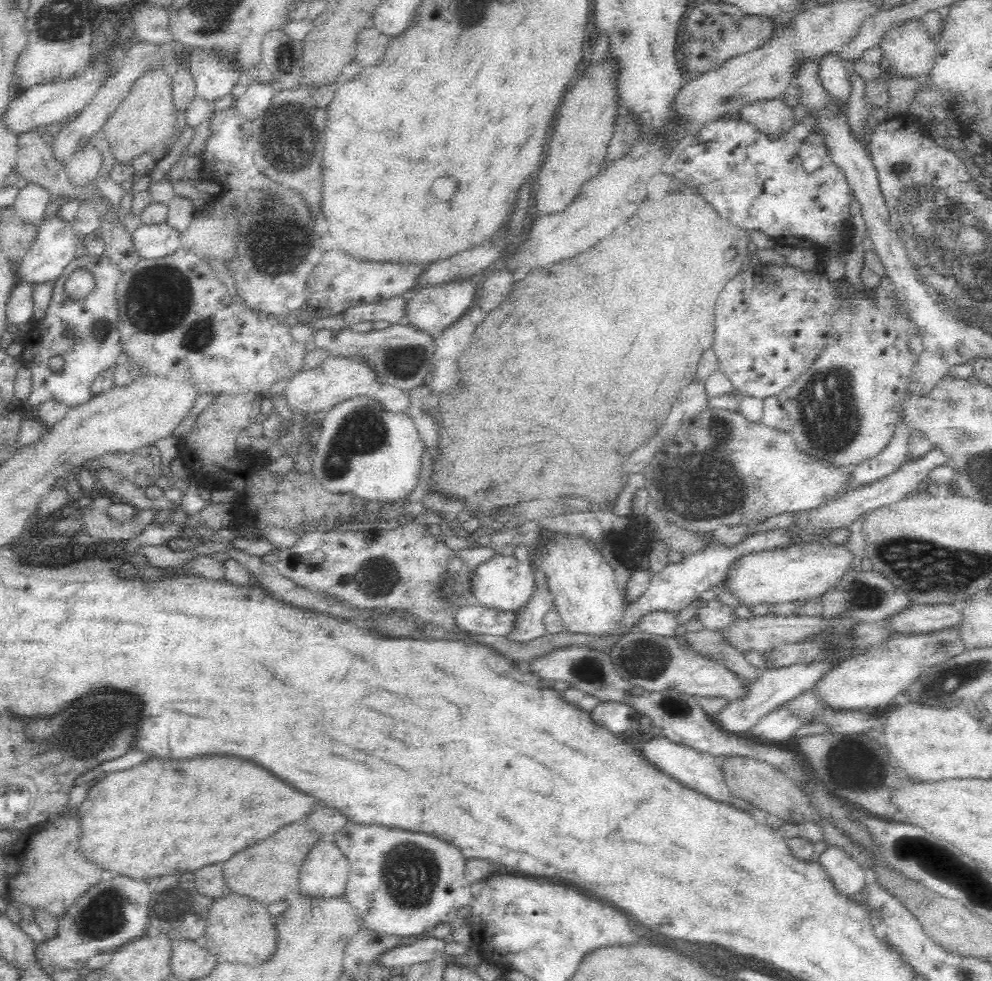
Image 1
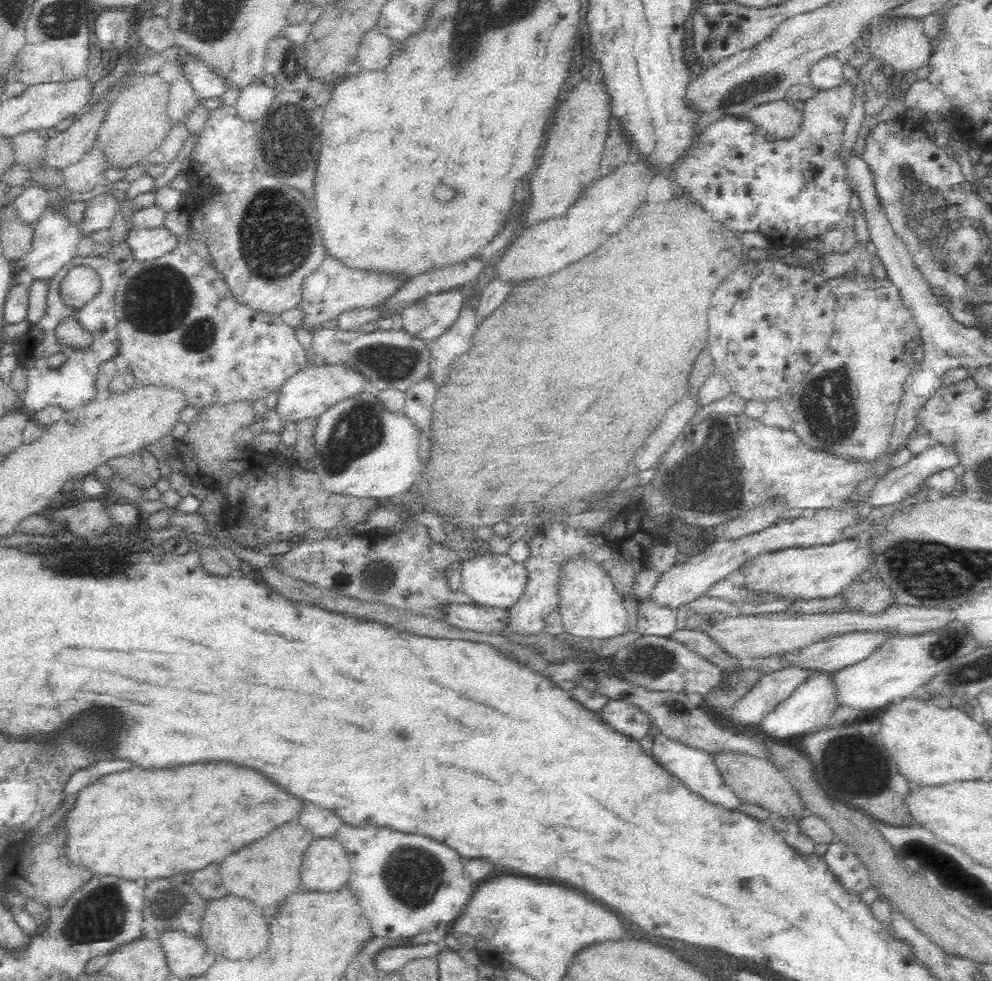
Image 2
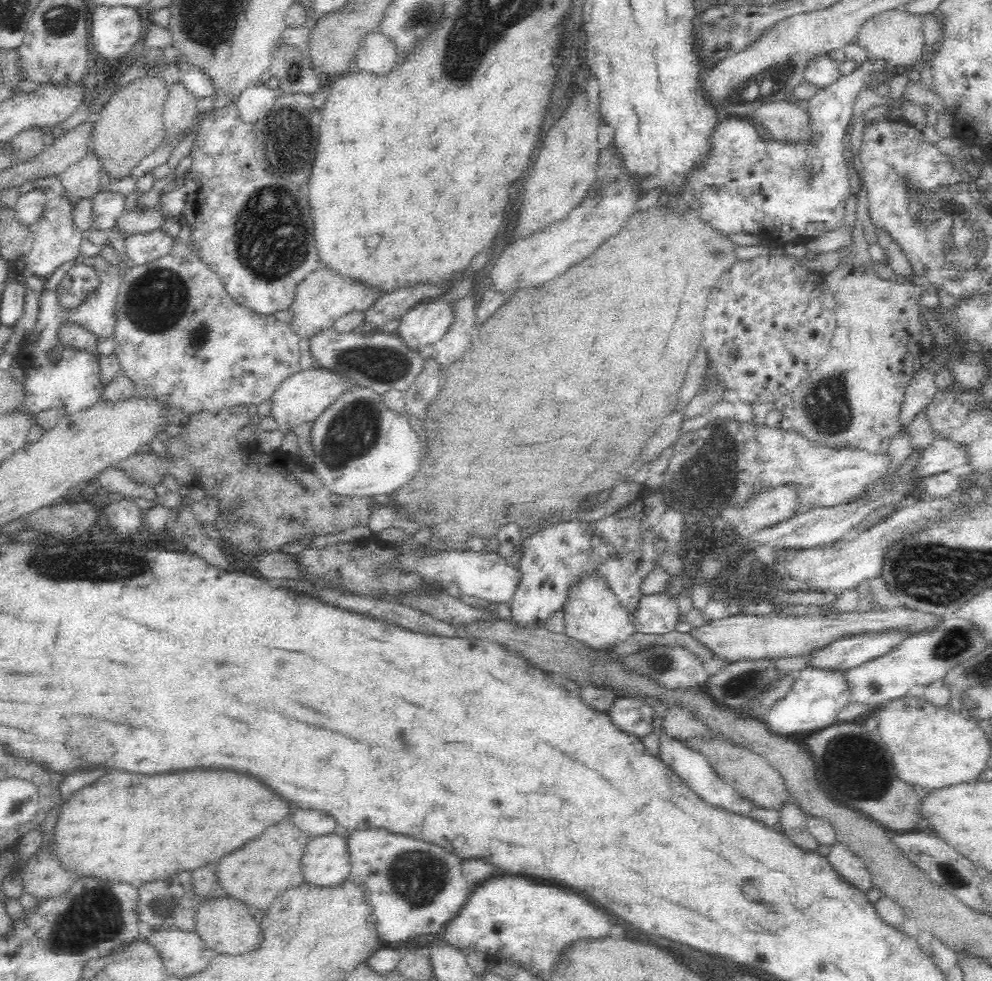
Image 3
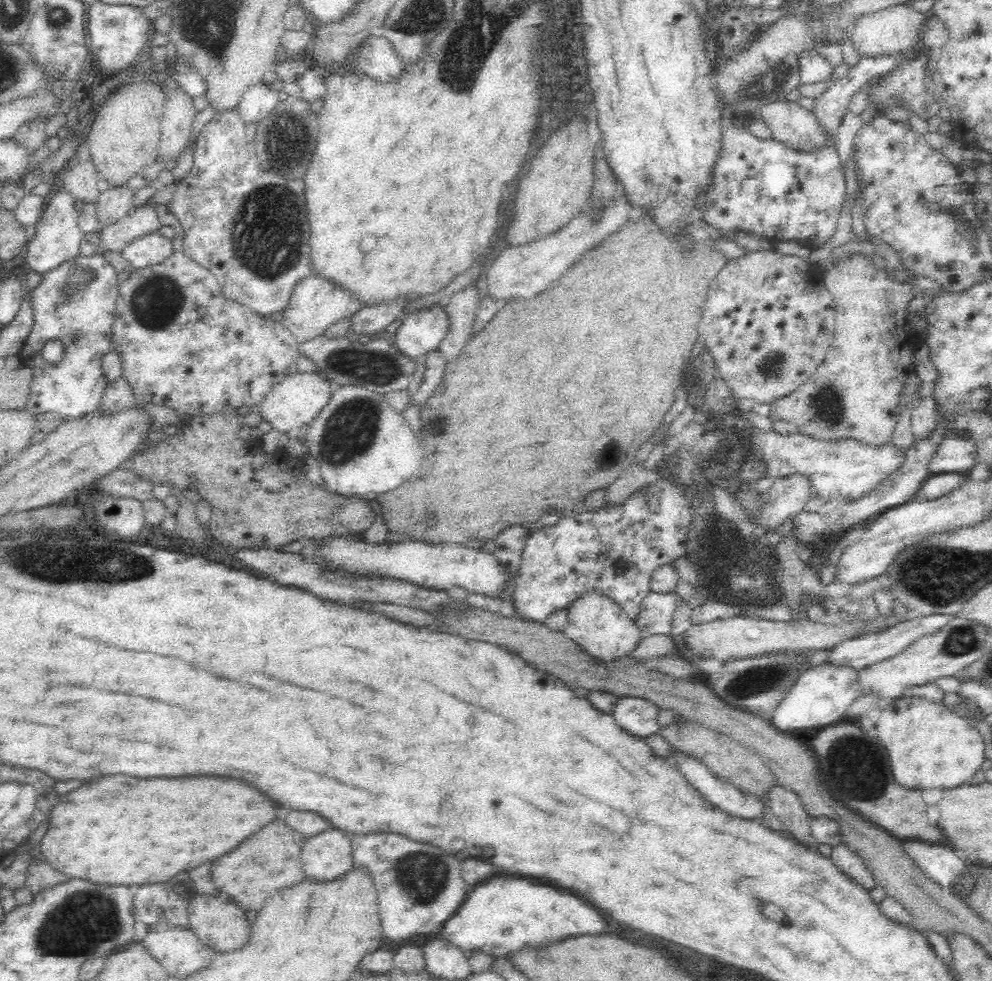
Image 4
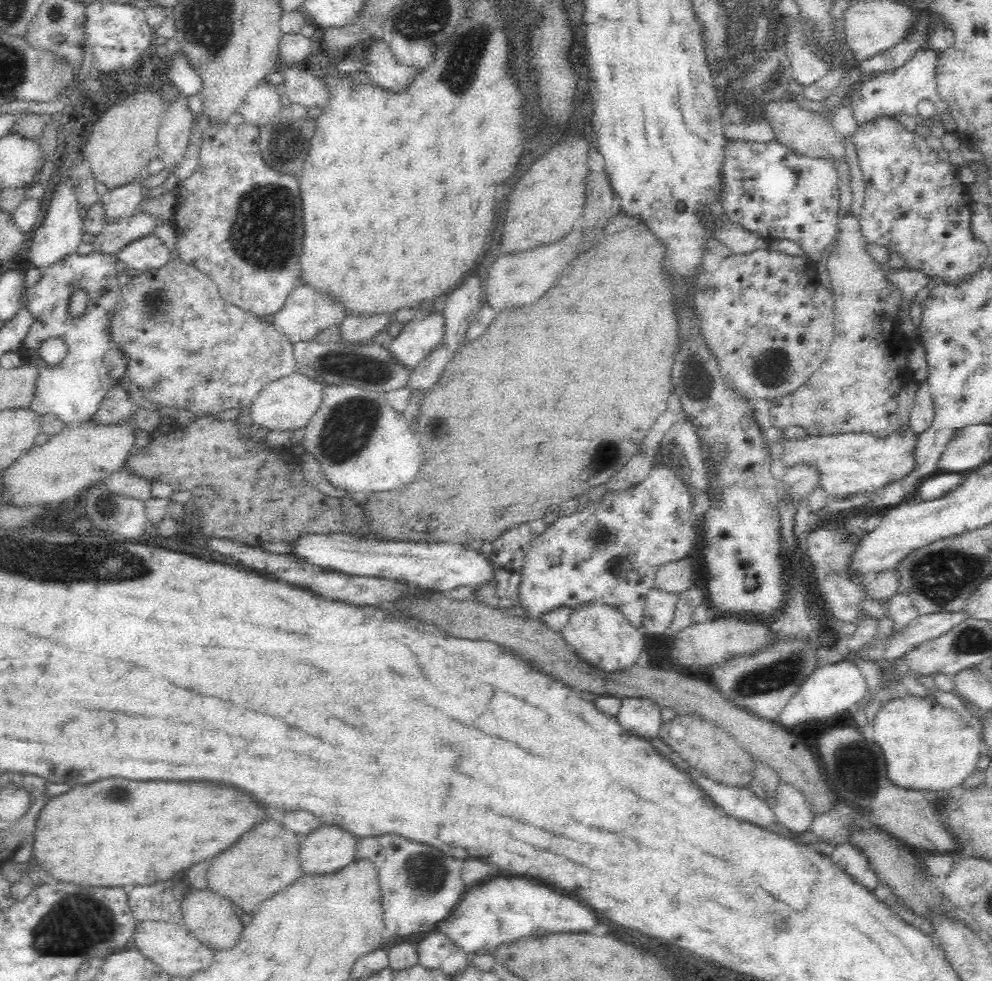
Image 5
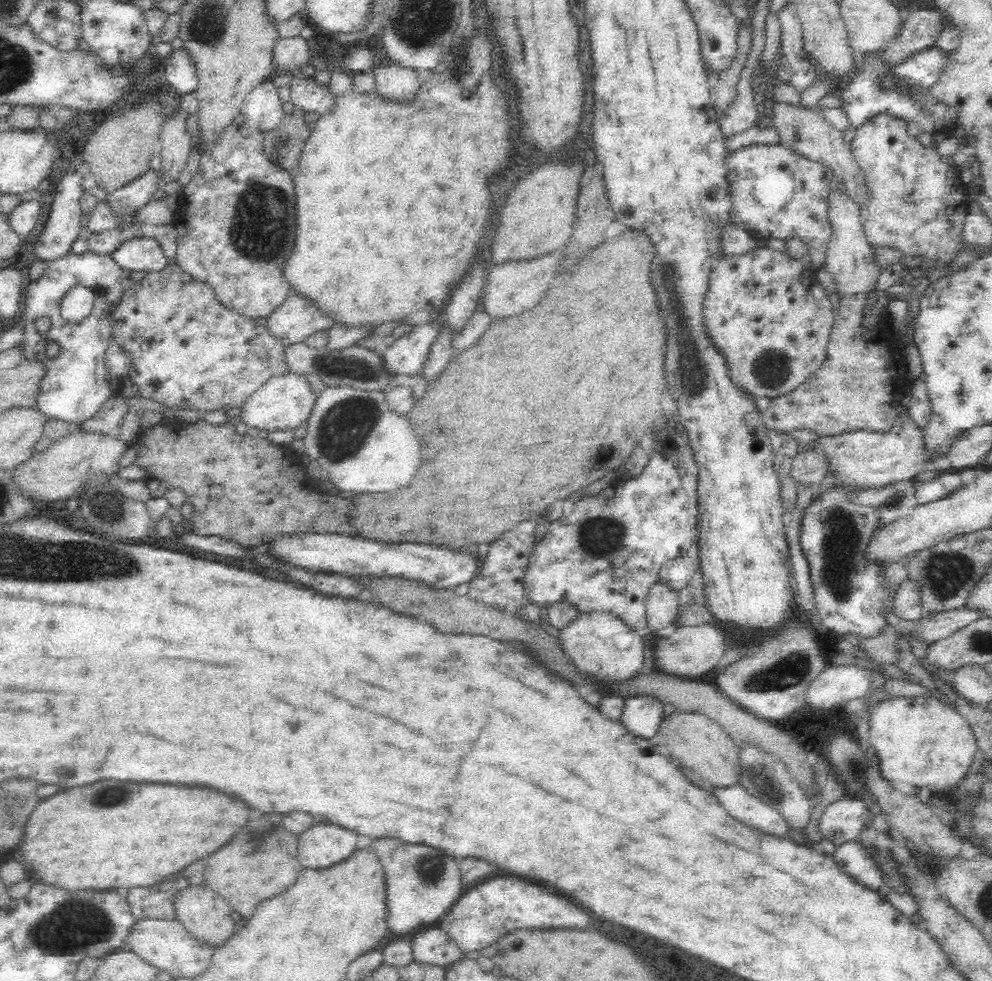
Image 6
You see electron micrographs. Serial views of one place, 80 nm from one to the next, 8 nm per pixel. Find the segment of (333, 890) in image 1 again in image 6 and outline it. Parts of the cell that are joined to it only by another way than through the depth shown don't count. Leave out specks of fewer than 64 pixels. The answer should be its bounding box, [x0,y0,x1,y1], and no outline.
[298,823,361,870]

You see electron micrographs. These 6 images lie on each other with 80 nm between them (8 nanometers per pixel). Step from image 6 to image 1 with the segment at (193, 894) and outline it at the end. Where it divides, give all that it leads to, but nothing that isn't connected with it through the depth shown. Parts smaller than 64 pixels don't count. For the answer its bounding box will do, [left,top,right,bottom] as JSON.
[205,894,278,964]

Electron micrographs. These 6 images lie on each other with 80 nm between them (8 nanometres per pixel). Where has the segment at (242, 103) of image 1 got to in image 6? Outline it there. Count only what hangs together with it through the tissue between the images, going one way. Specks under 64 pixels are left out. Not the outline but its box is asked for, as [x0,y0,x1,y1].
[240,79,283,132]

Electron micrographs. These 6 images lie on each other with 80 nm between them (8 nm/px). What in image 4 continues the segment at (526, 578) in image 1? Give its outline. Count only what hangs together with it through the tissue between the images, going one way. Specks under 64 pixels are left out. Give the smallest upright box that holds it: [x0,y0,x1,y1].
[319,537,517,600]

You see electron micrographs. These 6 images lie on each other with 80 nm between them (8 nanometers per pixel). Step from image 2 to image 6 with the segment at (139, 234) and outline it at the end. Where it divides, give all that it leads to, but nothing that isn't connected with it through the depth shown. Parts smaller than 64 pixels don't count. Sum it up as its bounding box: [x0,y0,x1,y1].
[111,237,170,273]

